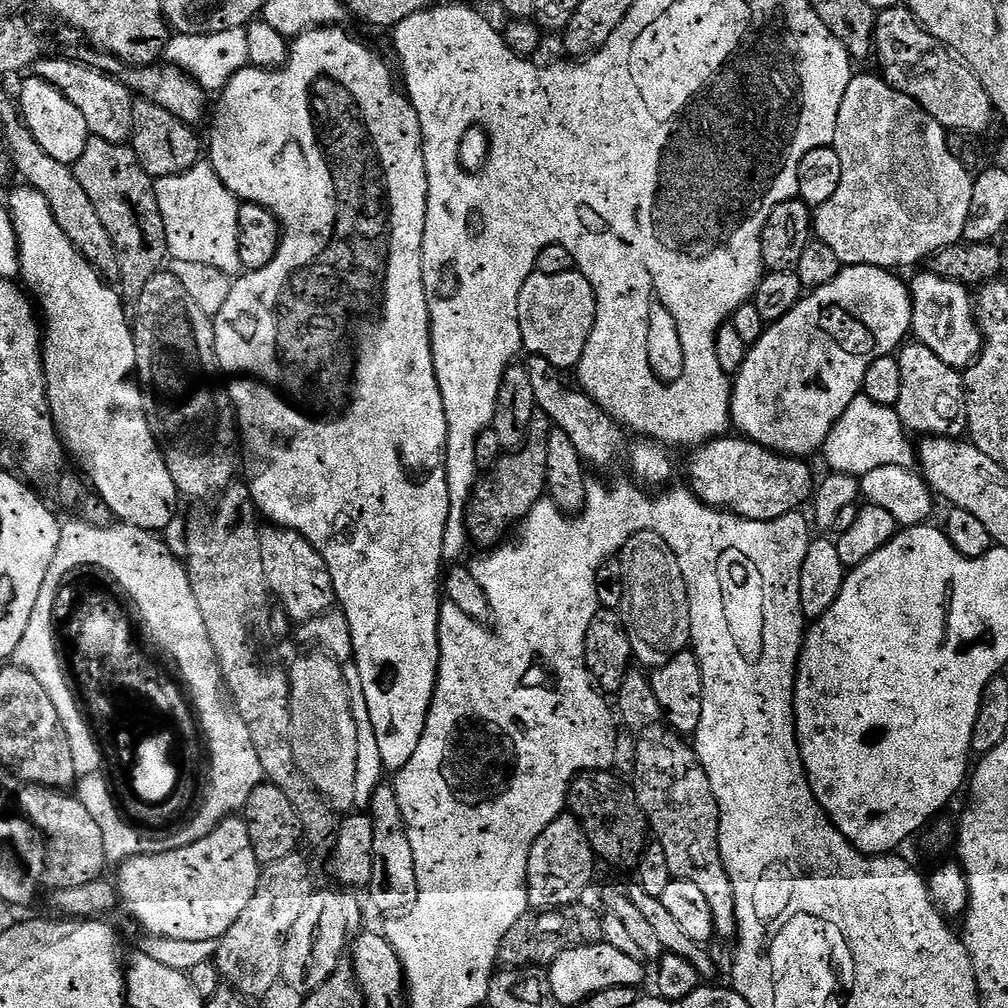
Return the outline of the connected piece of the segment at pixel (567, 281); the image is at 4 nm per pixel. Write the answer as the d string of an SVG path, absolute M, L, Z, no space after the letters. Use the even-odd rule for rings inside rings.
M535 271L524 277L524 285L516 298L516 326L525 353L546 358L546 362L561 370L575 369L586 350L595 321L596 295L580 271L566 274Z

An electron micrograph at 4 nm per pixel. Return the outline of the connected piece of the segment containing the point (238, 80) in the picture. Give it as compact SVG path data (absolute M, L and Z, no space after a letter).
M329 26L329 27L326 27L326 28L314 28L314 29L312 29L312 31L310 31L310 32L303 32L303 33L302 33L302 34L301 34L301 35L300 35L300 36L298 36L298 37L295 37L295 39L293 39L293 40L292 40L292 41L291 41L291 44L290 44L290 47L289 47L289 49L288 49L288 60L287 60L287 62L285 62L285 64L284 64L284 67L282 67L282 68L273 68L273 69L270 69L270 68L253 68L253 67L251 67L251 66L249 66L249 67L246 67L246 68L243 68L243 69L242 69L242 70L238 70L238 74L234 74L234 78L230 78L230 82L229 82L229 83L228 83L228 85L226 85L226 87L224 87L224 90L223 90L223 92L221 92L221 93L219 93L219 96L218 96L218 100L220 100L220 105L218 105L218 106L217 106L217 108L216 108L216 105L215 105L215 108L214 108L214 115L213 115L213 116L212 116L212 117L211 117L211 120L212 120L212 119L213 119L213 120L212 120L212 141L210 141L210 142L209 142L209 144L208 144L208 141L207 141L207 144L206 144L206 156L207 156L207 159L208 159L208 160L209 160L209 161L210 161L210 163L211 163L211 165L212 165L212 168L213 168L213 169L214 169L214 171L215 171L215 172L216 172L216 173L217 173L217 174L218 174L218 178L222 178L222 182L223 182L223 183L224 183L224 185L225 185L225 186L226 186L226 187L227 187L227 188L229 188L229 189L230 189L230 191L232 191L232 193L234 193L234 194L235 194L235 195L236 195L236 199L237 199L237 200L239 200L239 201L241 201L241 202L243 202L243 203L245 203L245 204L257 204L257 205L258 205L258 206L262 206L262 207L263 207L263 208L265 208L265 209L266 209L266 210L267 210L267 211L268 211L268 212L270 212L270 213L272 213L272 215L273 215L273 216L275 216L275 217L276 217L276 222L277 222L277 224L279 224L279 225L280 225L280 249L279 249L279 250L277 250L277 251L276 251L276 253L275 253L275 254L274 254L274 258L273 258L273 259L272 259L272 261L271 261L271 262L270 262L270 266L266 266L266 267L265 267L265 268L263 268L263 269L262 269L262 270L258 270L258 271L257 271L257 272L244 272L244 273L243 273L243 275L241 275L241 276L240 276L240 277L239 277L239 279L237 279L237 280L236 280L236 281L235 281L235 283L233 283L233 286L232 286L232 289L231 289L231 290L230 290L230 298L226 298L226 303L225 303L225 304L223 304L223 306L222 306L222 310L218 310L218 314L217 314L217 315L216 315L216 316L215 316L215 317L214 317L214 319L213 319L213 322L212 322L212 325L213 325L213 326L214 326L214 338L215 338L215 339L216 339L216 363L217 363L217 365L219 365L219 367L220 367L220 368L221 368L221 369L223 369L223 371L224 371L224 368L225 368L225 370L226 370L226 371L228 371L228 372L241 372L241 376L240 376L240 377L238 377L238 378L237 378L237 380L236 380L236 381L234 381L234 382L233 382L233 384L232 384L232 385L230 385L230 386L228 386L228 385L227 385L227 388L226 388L226 391L227 391L227 393L228 393L228 395L229 395L229 397L230 397L230 399L231 399L231 401L232 401L232 403L233 403L233 405L234 405L234 407L235 407L235 410L236 410L236 419L237 419L237 421L238 421L238 432L239 432L239 435L240 435L240 436L241 436L241 437L242 437L242 448L243 448L243 451L244 451L244 448L245 448L245 450L246 450L246 451L248 451L248 472L249 472L249 474L250 474L250 475L252 475L252 480L251 480L251 479L250 479L250 491L251 491L251 494L252 494L252 503L253 503L253 504L255 504L255 505L256 505L256 507L257 507L257 509L258 509L258 512L259 512L259 515L260 515L260 516L261 516L261 517L263 517L263 519L264 519L264 516L265 516L265 518L266 518L266 519L268 519L268 520L265 520L265 521L268 521L268 522L271 522L271 523L272 523L272 524L273 524L273 525L275 525L275 527L278 527L278 528L289 528L289 529L290 529L290 530L294 530L294 531L295 531L295 532L297 532L297 533L298 533L298 534L302 534L302 538L306 538L306 539L307 539L307 540L308 540L308 541L309 541L309 542L310 542L310 546L314 546L314 550L318 550L318 554L322 554L322 558L326 558L326 566L330 566L330 578L331 578L331 579L332 579L332 581L333 581L333 582L334 582L334 590L335 590L335 591L336 591L336 598L337 598L337 601L338 601L338 608L339 608L339 611L341 611L341 612L343 612L343 613L344 613L344 616L345 616L345 618L347 618L347 619L348 619L348 620L349 620L349 624L350 624L350 634L351 634L351 635L352 635L352 636L353 636L353 654L354 654L354 661L355 661L355 662L356 662L356 664L357 664L357 668L358 668L358 673L360 673L360 674L361 674L361 678L362 678L362 691L363 691L363 693L364 693L364 695L365 695L365 696L366 696L366 705L367 705L367 706L368 706L368 707L369 707L369 714L370 714L370 722L372 722L372 723L373 723L373 728L374 728L374 735L375 735L375 737L376 737L376 738L377 738L377 740L378 740L378 749L379 749L379 753L380 753L380 754L381 754L381 756L382 756L382 762L383 762L383 763L384 763L384 766L385 766L385 769L387 769L387 771L388 771L388 772L389 772L389 773L392 773L392 774L395 774L395 773L397 773L397 772L399 772L399 771L400 771L400 769L401 769L401 768L404 768L404 767L405 767L405 766L406 766L406 762L410 762L410 758L414 758L414 750L418 750L418 742L422 742L422 734L423 734L423 733L424 733L424 727L425 727L425 726L426 726L426 718L427 718L427 717L428 717L428 711L429 711L429 710L430 710L430 706L431 706L431 705L432 705L432 695L434 695L434 694L435 694L435 693L436 693L436 673L437 673L437 672L439 672L439 670L440 670L440 618L441 618L441 615L442 615L442 609L440 609L440 600L441 600L441 604L442 604L442 565L443 565L443 564L444 564L444 560L443 560L443 556L442 556L442 540L443 540L443 534L444 534L444 533L445 533L445 531L446 531L446 522L447 522L447 518L448 518L448 517L449 517L449 515L450 515L450 495L449 495L449 493L448 493L448 490L447 490L447 464L446 464L446 438L447 438L447 437L448 437L448 423L447 423L447 422L446 422L446 410L445 410L445 409L444 409L444 407L443 407L443 406L442 406L442 394L441 394L441 393L440 393L440 391L439 391L439 390L438 390L438 378L437 378L437 377L436 377L436 371L435 371L435 370L434 370L434 358L433 358L433 357L432 357L432 323L431 323L431 322L430 322L430 314L429 314L429 313L428 313L428 303L427 303L427 302L426 302L426 290L425 290L425 289L424 289L424 283L423 283L423 282L422 282L422 238L423 238L423 237L424 237L424 227L425 227L425 226L426 226L426 206L427 206L427 205L428 205L428 179L427 179L427 178L426 178L426 158L425 158L425 157L424 157L424 139L423 139L423 138L422 138L422 134L421 134L421 133L420 133L420 123L419 123L419 122L418 122L418 118L417 118L417 117L416 117L416 111L415 111L415 110L413 110L413 109L412 109L412 101L411 101L411 100L409 100L409 99L408 99L408 97L407 97L407 95L405 95L405 93L404 93L404 92L403 92L403 91L401 91L401 89L400 89L400 88L399 88L399 87L398 87L398 84L397 84L397 88L398 88L398 89L396 89L396 84L395 84L395 82L394 82L394 81L392 81L392 72L391 72L391 70L390 70L390 69L388 69L388 64L387 64L387 62L386 62L386 61L384 61L384 60L383 60L383 58L382 58L382 57L380 57L380 56L379 56L379 54L378 54L378 53L376 53L376 52L375 52L375 50L374 50L374 49L372 49L372 48L367 48L367 46L366 46L366 45L364 45L364 44L363 44L363 42L362 42L362 41L360 41L360 40L355 40L355 38L354 38L354 37L352 37L352 36L351 36L351 34L350 34L350 33L348 33L348 32L343 32L343 31L344 31L344 30L345 30L345 29L344 29L344 28L343 28L343 27L340 27L340 26Z

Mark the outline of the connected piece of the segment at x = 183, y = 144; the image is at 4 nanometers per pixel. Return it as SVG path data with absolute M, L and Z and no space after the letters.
M143 98L132 105L132 134L130 145L137 154L138 162L153 178L177 176L202 160L202 140L196 137L197 129L191 124L183 124L174 118L168 110L162 110L157 104Z

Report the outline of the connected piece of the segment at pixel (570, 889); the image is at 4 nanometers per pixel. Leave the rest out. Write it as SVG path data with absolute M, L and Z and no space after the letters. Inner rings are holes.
M562 814L534 842L528 859L528 906L541 912L555 912L558 908L571 908L581 899L596 872L598 857L592 843L586 838L584 827L575 816Z

